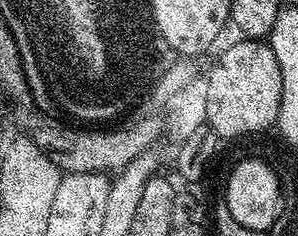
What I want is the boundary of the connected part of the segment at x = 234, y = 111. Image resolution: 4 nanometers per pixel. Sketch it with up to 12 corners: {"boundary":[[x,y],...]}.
{"boundary":[[238,38],[206,80],[205,123],[219,136],[273,125],[280,62]]}

